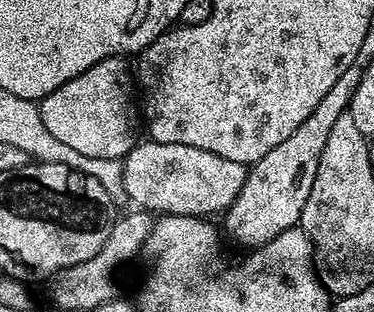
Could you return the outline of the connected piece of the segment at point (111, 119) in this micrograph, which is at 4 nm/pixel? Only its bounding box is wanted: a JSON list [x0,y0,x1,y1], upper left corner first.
[51,56,139,160]

